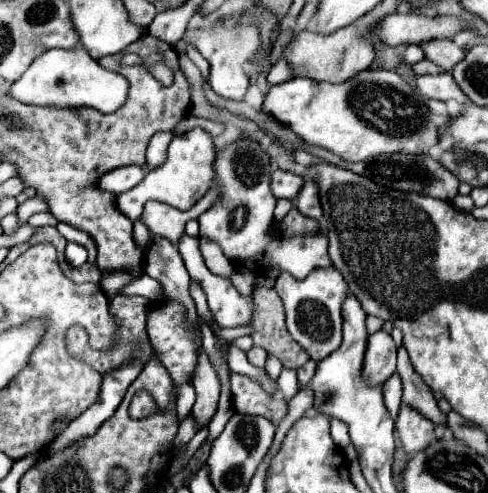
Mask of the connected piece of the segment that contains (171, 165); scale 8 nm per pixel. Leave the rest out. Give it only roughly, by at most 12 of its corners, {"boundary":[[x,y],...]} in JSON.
{"boundary":[[207,131],[175,135],[167,161],[115,197],[139,219],[151,199],[191,209],[215,181]]}

